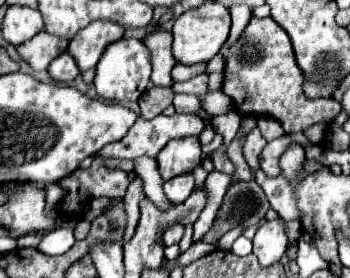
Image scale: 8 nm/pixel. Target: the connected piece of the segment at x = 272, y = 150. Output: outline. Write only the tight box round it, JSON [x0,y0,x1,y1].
[258,135,296,177]

